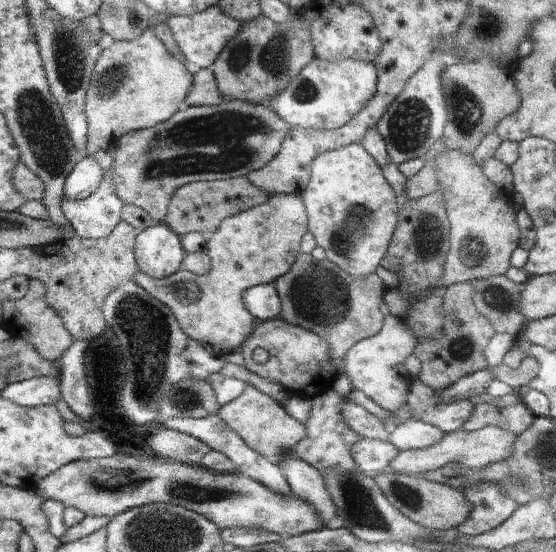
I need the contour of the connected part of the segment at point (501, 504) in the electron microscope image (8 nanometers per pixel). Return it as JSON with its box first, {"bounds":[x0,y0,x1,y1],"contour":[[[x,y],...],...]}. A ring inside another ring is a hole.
{"bounds":[456,483,519,535],"contour":[[[480,483],[465,489],[458,488],[470,501],[468,518],[456,529],[463,535],[479,535],[502,524],[519,504],[494,483]]]}

